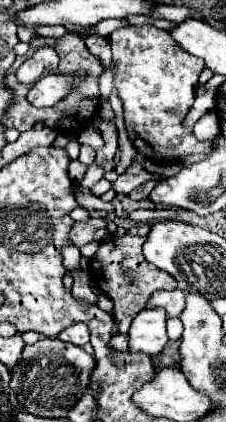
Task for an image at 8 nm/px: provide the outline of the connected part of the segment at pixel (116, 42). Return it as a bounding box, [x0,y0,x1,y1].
[109,23,209,161]

